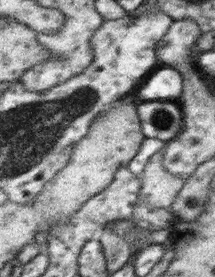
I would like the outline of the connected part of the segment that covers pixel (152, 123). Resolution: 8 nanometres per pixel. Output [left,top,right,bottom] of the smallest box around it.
[138,100,185,142]

